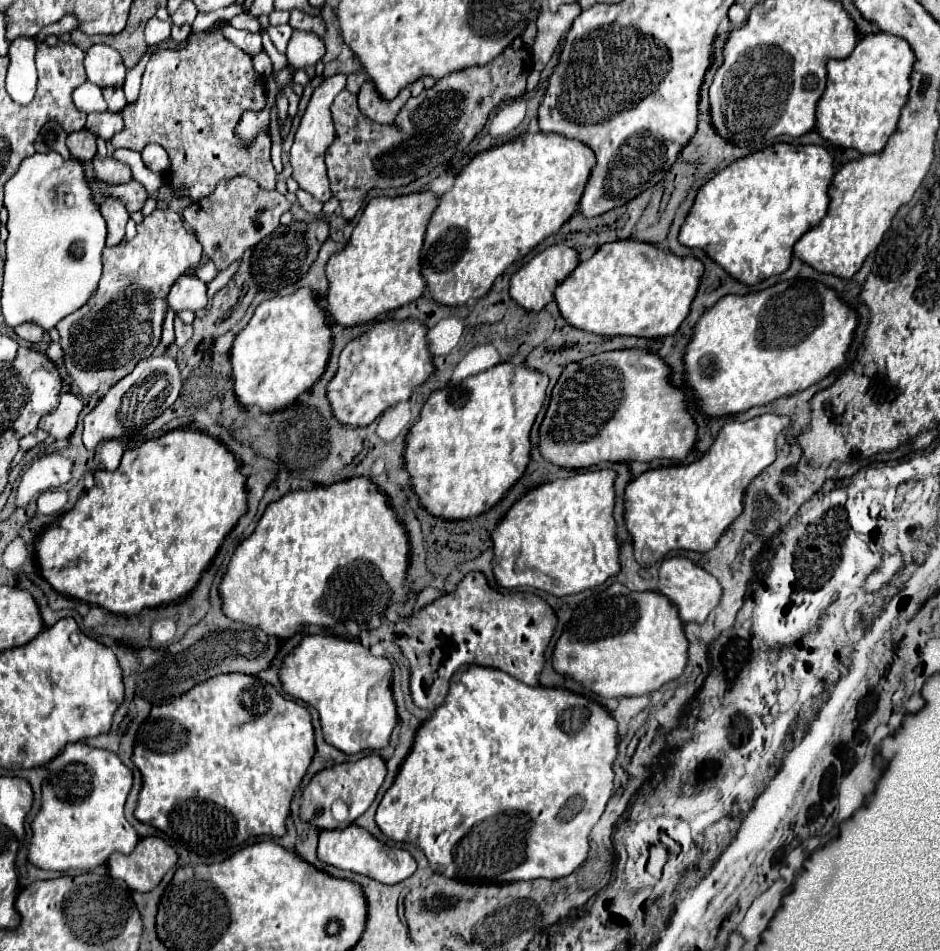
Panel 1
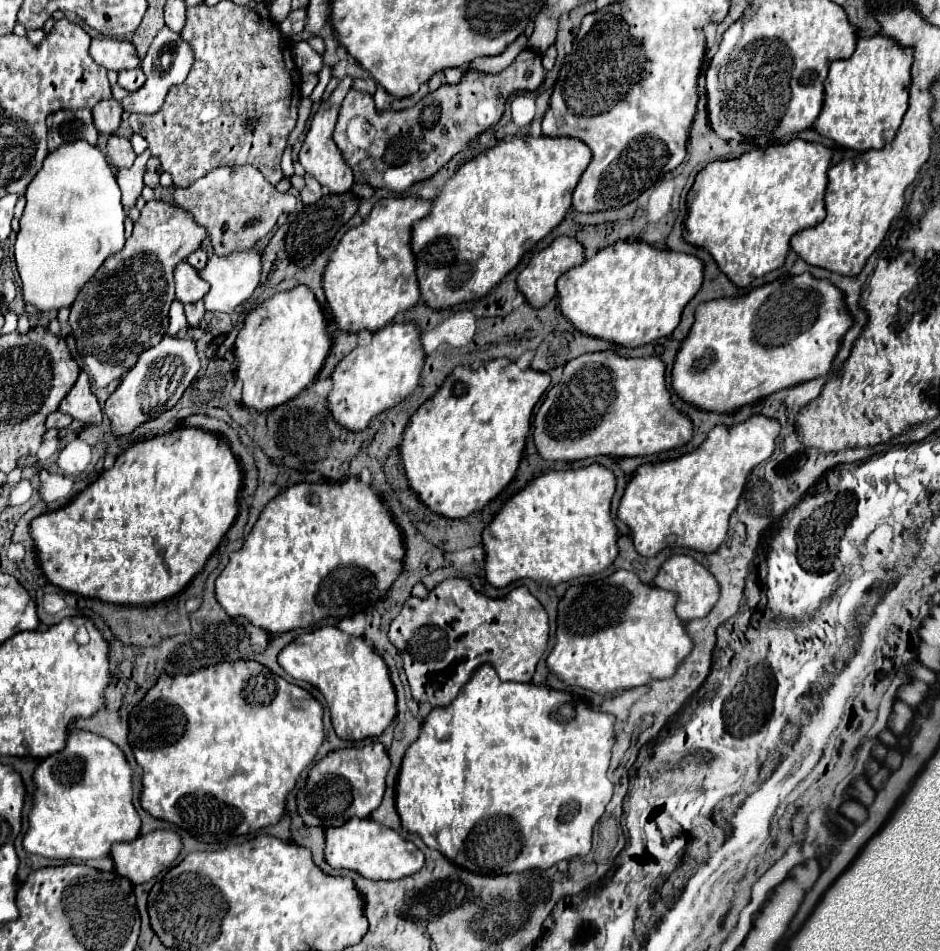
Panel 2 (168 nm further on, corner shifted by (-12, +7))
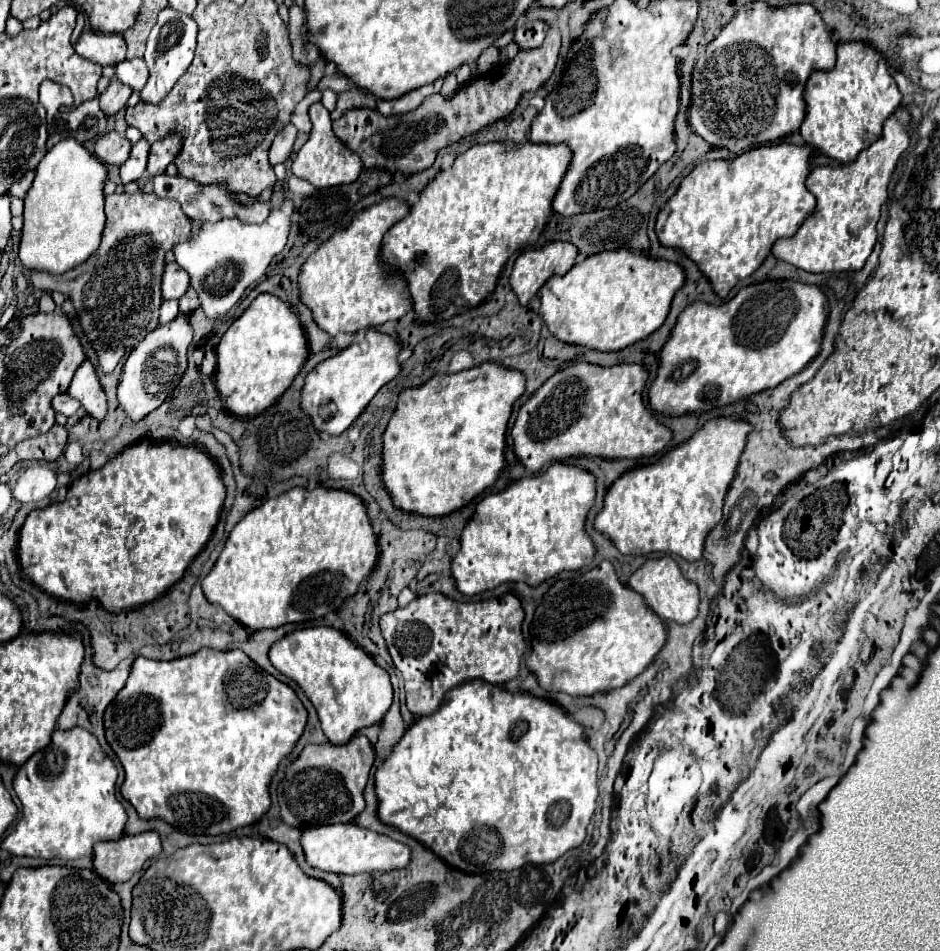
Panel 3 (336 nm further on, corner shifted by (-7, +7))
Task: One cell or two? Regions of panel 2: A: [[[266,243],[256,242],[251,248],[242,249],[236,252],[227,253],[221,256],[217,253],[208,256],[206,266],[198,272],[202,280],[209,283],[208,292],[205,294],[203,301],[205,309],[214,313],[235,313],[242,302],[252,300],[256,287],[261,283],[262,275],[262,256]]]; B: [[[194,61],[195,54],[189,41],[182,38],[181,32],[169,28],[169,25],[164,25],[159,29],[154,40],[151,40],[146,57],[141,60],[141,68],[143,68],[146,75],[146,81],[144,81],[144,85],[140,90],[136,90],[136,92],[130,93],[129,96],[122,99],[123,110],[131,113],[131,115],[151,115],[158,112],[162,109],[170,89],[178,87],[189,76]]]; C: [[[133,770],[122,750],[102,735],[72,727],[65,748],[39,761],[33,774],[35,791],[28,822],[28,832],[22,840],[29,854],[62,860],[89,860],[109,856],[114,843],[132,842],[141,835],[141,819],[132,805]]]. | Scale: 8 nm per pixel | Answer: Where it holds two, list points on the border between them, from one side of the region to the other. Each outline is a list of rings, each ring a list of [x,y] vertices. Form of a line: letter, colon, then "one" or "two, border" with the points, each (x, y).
A: one
B: one
C: one

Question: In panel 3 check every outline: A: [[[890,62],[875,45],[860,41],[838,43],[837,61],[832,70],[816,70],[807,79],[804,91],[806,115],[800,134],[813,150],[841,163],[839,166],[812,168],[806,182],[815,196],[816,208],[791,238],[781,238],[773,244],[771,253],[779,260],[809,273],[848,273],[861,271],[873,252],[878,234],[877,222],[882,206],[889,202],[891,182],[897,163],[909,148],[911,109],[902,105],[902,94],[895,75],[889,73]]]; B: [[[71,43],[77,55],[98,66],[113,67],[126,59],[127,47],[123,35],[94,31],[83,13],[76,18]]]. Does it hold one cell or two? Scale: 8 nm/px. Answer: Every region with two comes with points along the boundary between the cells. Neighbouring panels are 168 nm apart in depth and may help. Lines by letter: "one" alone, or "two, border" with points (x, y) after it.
A: two, border (901, 105), (884, 120), (882, 136), (880, 138), (866, 147), (853, 161), (841, 163)
B: one

